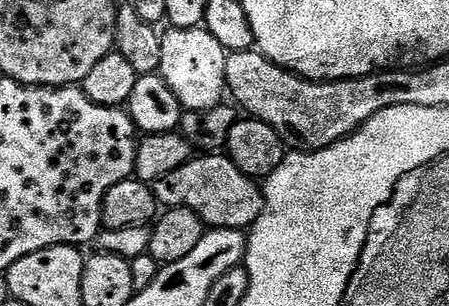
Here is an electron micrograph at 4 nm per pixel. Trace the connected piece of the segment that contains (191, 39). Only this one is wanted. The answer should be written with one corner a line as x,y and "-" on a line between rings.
203,27
170,28
168,32
161,33
163,59
159,76
167,83
167,87
171,87
171,91
175,91
175,99
179,99
182,110
207,111
222,104
227,93
227,54
223,43
219,43
219,39
215,39
215,35
211,35

